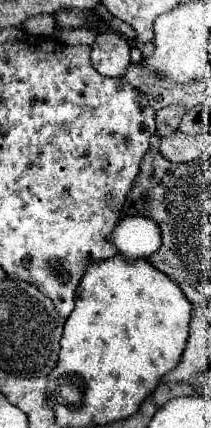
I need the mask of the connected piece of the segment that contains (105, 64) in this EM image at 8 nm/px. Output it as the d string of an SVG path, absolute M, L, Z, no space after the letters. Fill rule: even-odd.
M114 32L98 34L92 46L92 64L104 76L122 76L130 66L128 42Z

